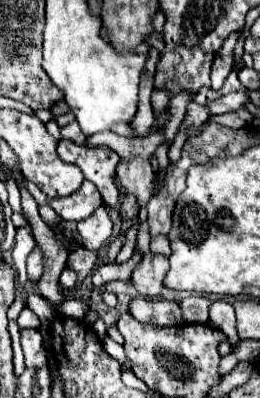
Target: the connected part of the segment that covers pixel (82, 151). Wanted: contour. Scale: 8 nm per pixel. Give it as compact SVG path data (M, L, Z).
M60 140L56 150L64 162L76 164L84 172L84 178L96 184L106 206L110 206L110 208L116 206L120 194L118 194L116 184L112 182L112 174L116 170L120 156L112 148L108 148L108 146L86 146L86 144L80 146L72 140Z

